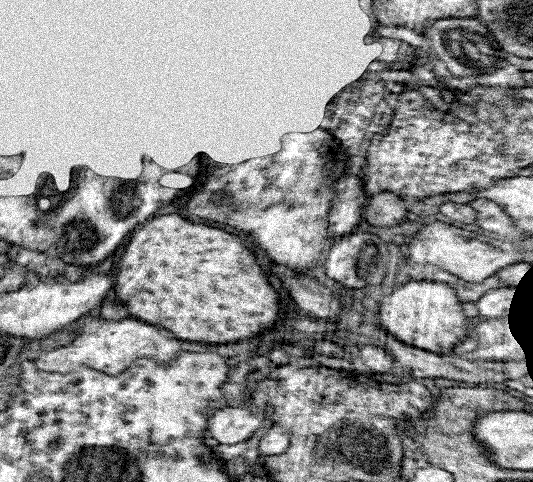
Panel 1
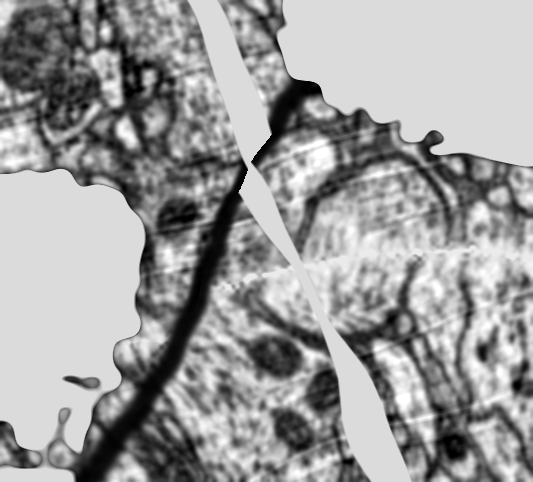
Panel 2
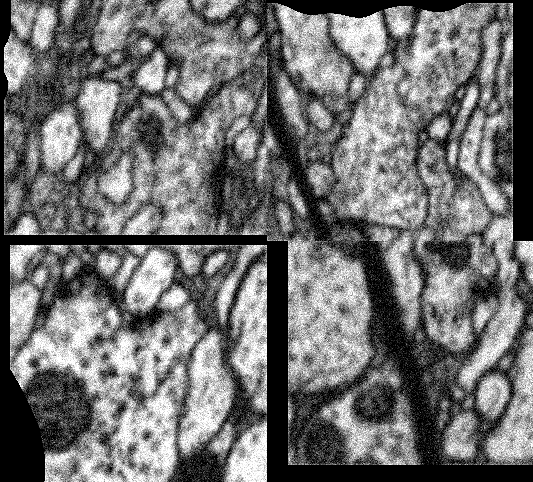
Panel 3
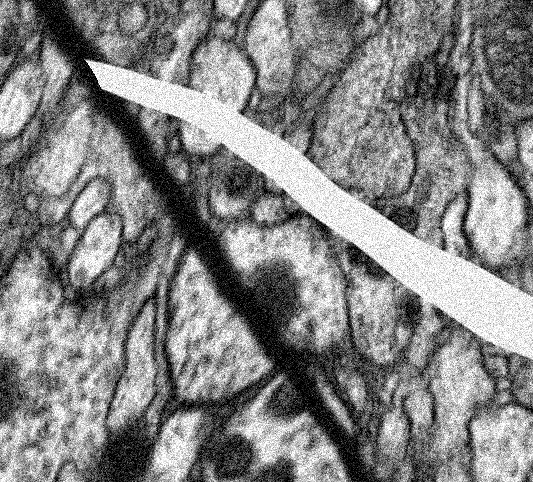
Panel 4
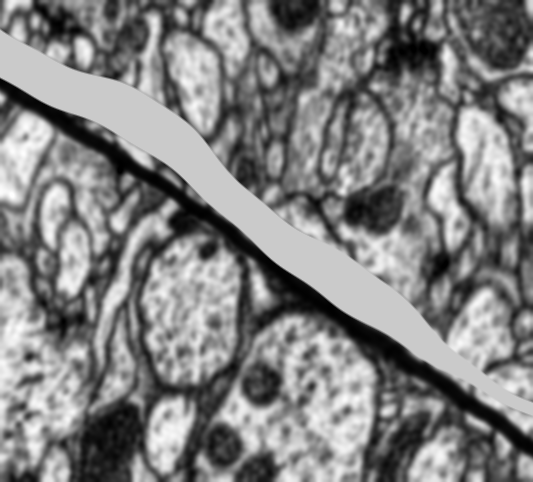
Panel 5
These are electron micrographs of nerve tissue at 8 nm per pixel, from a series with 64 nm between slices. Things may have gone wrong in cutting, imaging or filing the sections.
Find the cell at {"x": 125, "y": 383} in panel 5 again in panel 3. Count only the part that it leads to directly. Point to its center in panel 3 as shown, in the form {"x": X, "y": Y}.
{"x": 210, "y": 401}

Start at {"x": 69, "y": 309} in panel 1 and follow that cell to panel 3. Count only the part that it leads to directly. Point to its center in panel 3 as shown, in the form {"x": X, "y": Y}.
{"x": 254, "y": 458}

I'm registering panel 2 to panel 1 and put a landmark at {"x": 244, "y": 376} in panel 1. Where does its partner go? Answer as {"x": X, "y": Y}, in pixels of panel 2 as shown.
{"x": 476, "y": 182}

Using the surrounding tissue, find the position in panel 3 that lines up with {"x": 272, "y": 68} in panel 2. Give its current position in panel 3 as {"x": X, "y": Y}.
{"x": 358, "y": 137}

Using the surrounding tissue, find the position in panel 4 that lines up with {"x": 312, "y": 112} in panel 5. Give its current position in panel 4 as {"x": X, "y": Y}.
{"x": 345, "y": 116}

